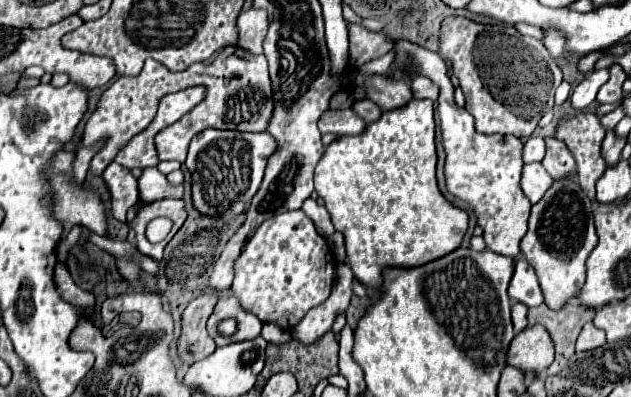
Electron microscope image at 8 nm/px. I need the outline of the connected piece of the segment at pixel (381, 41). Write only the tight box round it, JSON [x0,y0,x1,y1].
[348,24,390,66]

